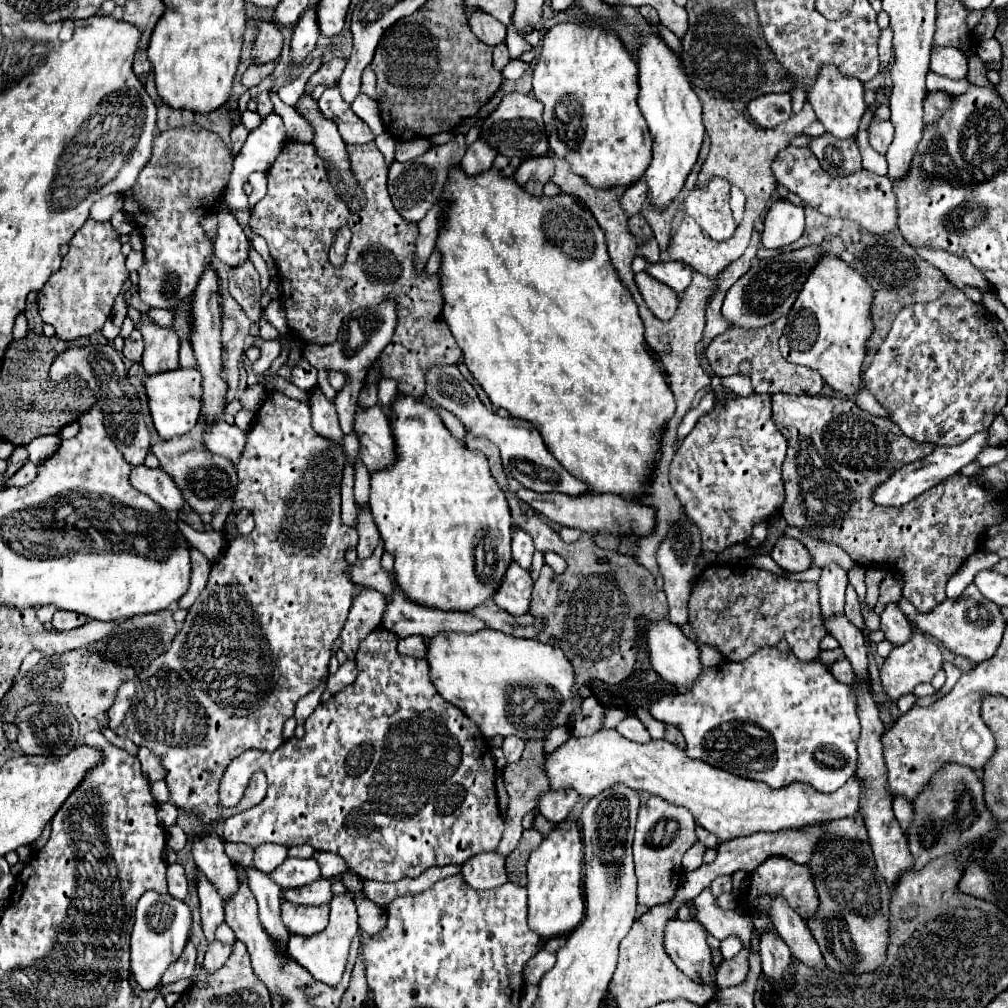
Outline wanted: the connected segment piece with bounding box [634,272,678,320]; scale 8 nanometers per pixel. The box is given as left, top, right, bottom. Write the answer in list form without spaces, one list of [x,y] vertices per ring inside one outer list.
[[[638,272],[634,280],[636,280],[636,286],[638,286],[646,306],[656,314],[656,318],[670,320],[678,306],[676,292],[666,288],[656,278],[650,278],[650,274],[646,274],[646,272]]]

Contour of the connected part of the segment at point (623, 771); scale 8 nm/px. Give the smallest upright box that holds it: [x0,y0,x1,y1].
[544,730,862,842]

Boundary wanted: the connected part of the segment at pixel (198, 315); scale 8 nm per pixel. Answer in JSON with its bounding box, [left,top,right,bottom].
[190,268,228,428]

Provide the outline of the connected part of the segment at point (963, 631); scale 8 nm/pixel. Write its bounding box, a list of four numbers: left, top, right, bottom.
[896,584,1006,664]

